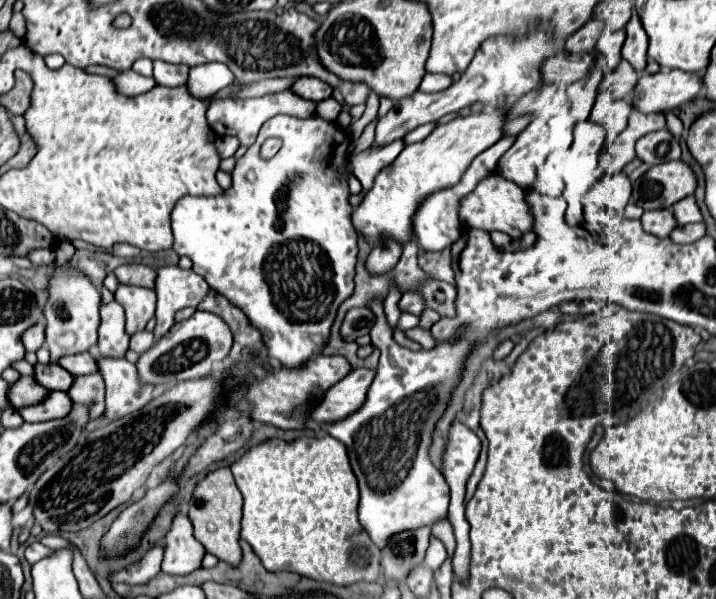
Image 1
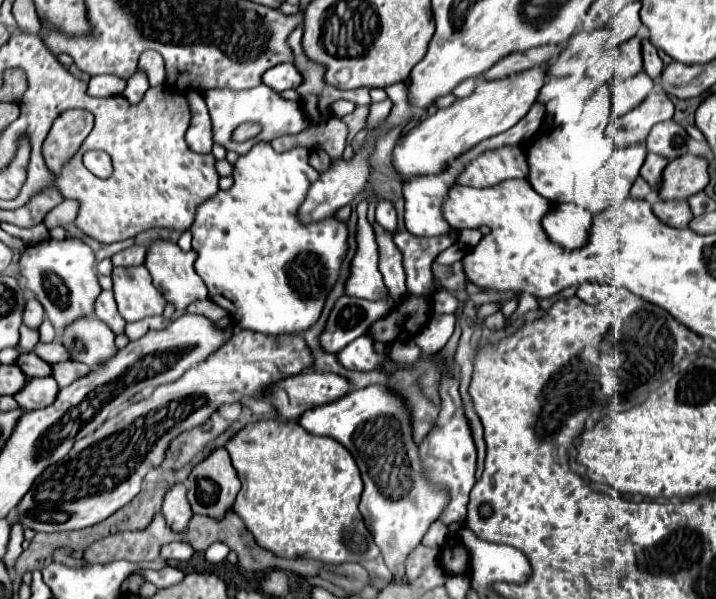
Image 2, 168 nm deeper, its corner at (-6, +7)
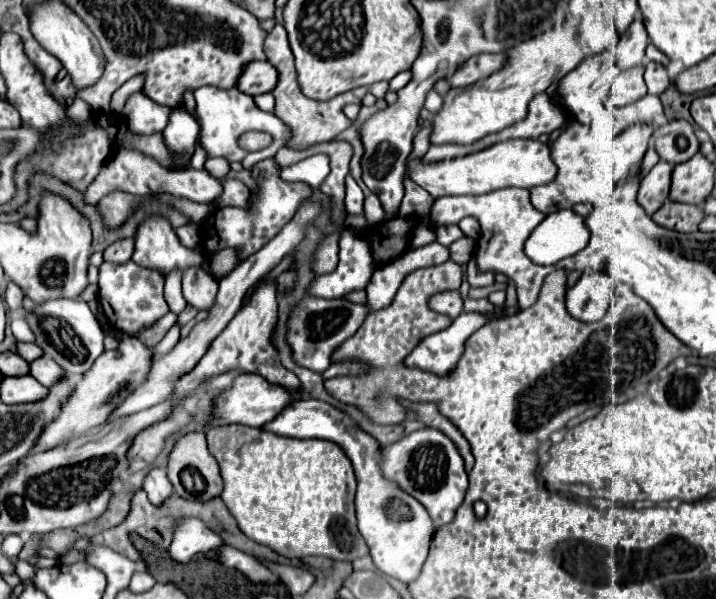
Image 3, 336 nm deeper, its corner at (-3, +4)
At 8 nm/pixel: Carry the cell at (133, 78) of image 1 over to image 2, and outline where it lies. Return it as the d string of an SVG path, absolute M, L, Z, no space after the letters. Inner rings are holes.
M97 75L91 77L87 83L87 95L91 97L113 97L121 95L125 91L127 81L119 77L109 77L109 75Z

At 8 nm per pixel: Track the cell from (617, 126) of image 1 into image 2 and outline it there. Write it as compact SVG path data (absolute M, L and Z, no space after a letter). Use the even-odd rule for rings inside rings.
M643 71L627 81L617 81L613 85L613 113L621 117L627 111L635 109L643 101L643 97L649 95L651 89L653 81Z

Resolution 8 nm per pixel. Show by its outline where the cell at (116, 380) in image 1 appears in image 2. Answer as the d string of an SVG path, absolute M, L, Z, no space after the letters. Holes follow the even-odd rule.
M93 315L73 321L59 335L61 345L65 345L65 349L71 353L71 361L75 359L91 367L97 361L105 361L117 353L113 339L113 331Z

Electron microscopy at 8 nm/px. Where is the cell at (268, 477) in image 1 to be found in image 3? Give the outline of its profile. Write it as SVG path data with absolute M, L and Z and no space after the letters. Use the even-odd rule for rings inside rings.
M240 424L216 426L206 432L208 448L220 464L224 478L222 500L236 518L240 530L254 542L260 542L286 558L326 556L332 560L356 560L368 554L368 546L356 528L354 494L356 478L348 456L338 444L324 440L298 440L278 436L264 428L250 428Z

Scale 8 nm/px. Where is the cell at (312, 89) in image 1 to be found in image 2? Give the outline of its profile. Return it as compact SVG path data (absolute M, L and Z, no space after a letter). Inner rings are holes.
M279 63L267 69L267 73L263 73L263 85L275 89L277 93L285 89L297 89L299 83L301 83L301 75L291 63Z

